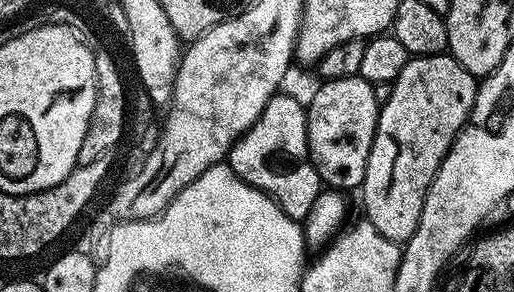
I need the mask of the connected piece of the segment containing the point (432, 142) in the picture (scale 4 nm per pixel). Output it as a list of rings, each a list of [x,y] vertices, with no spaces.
[[[442,54],[411,58],[405,63],[392,85],[391,98],[380,105],[377,114],[377,129],[371,146],[371,154],[367,158],[365,181],[361,183],[359,195],[365,203],[364,219],[369,220],[375,226],[375,230],[383,234],[383,238],[404,245],[419,226],[427,190],[443,158],[449,153],[449,147],[457,139],[462,128],[469,123],[469,115],[477,97],[479,84],[458,60],[454,60],[448,54]]]

